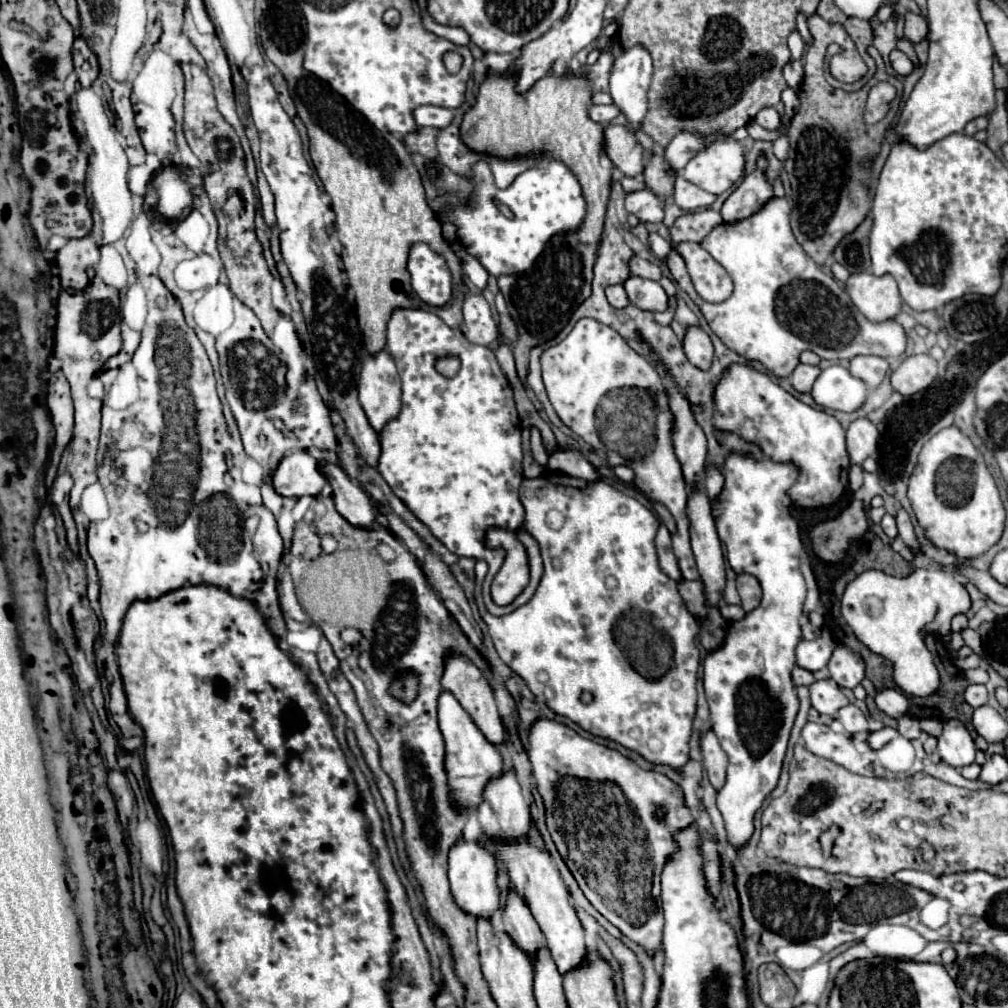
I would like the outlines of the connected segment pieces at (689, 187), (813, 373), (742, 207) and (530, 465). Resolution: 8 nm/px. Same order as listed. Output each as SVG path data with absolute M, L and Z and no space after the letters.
M677 176L675 180L675 204L685 210L685 212L691 212L691 210L697 210L697 208L707 208L715 202L715 194L709 194L705 192L703 188L695 186L693 182L687 182L685 178Z
M799 364L795 370L793 370L793 374L789 376L789 380L791 380L791 384L793 384L793 388L797 390L797 392L811 392L811 386L813 386L813 382L815 382L815 378L819 376L819 368L817 366L809 366L809 364Z
M765 154L757 158L757 168L743 178L743 182L737 186L737 190L731 192L731 196L721 206L723 222L739 222L743 218L749 218L759 210L763 204L767 204L773 198L773 184L765 178L765 170L769 166L769 160Z
M525 428L522 431L522 449L523 449L523 476L525 478L539 478L543 472L543 468L533 460L530 450L530 440L529 440L530 429Z

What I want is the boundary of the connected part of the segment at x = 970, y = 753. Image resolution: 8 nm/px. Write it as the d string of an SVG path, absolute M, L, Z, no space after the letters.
M951 718L945 722L943 734L939 736L937 754L943 762L955 768L963 768L975 762L975 742L961 720Z

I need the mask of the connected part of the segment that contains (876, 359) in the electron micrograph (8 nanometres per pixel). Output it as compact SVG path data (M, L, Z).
M855 356L851 358L851 366L849 366L849 372L855 378L865 380L869 388L879 386L887 370L889 370L889 362L881 356Z

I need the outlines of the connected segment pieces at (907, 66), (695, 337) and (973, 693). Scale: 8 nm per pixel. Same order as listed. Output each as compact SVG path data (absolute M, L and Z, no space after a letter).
M897 48L889 54L889 60L891 60L891 66L893 66L893 70L897 74L903 74L905 76L905 74L909 74L913 70L913 62L909 60L909 56L905 52L897 50Z
M691 326L685 334L685 354L693 366L699 370L707 370L713 360L713 344L711 338L697 326Z
M969 684L967 690L965 690L965 700L973 708L979 708L979 706L987 704L987 688L983 684Z

